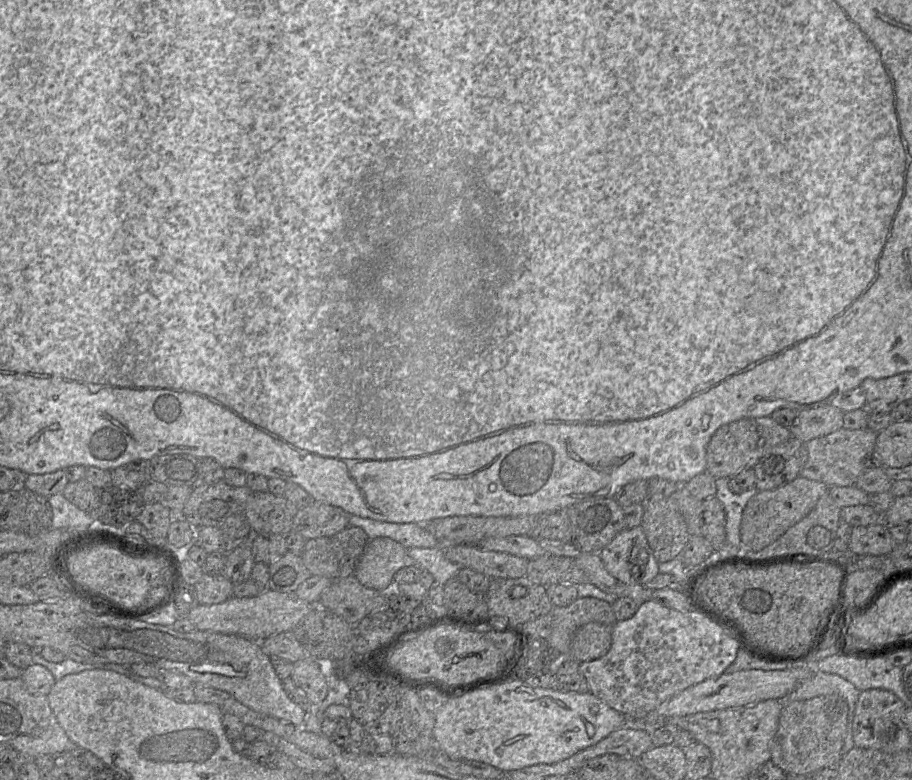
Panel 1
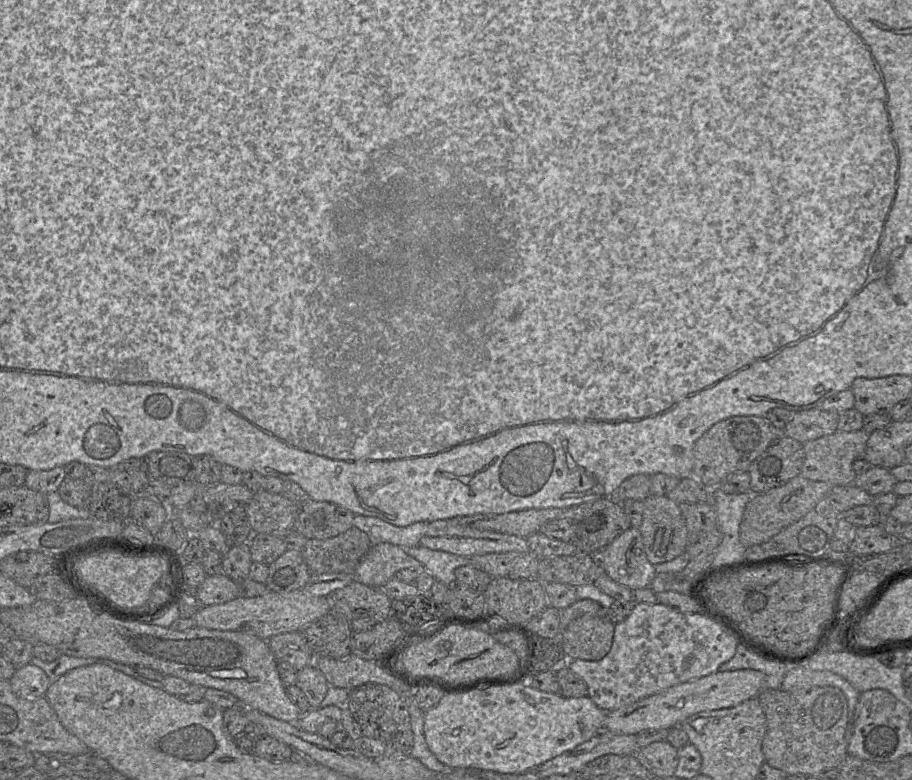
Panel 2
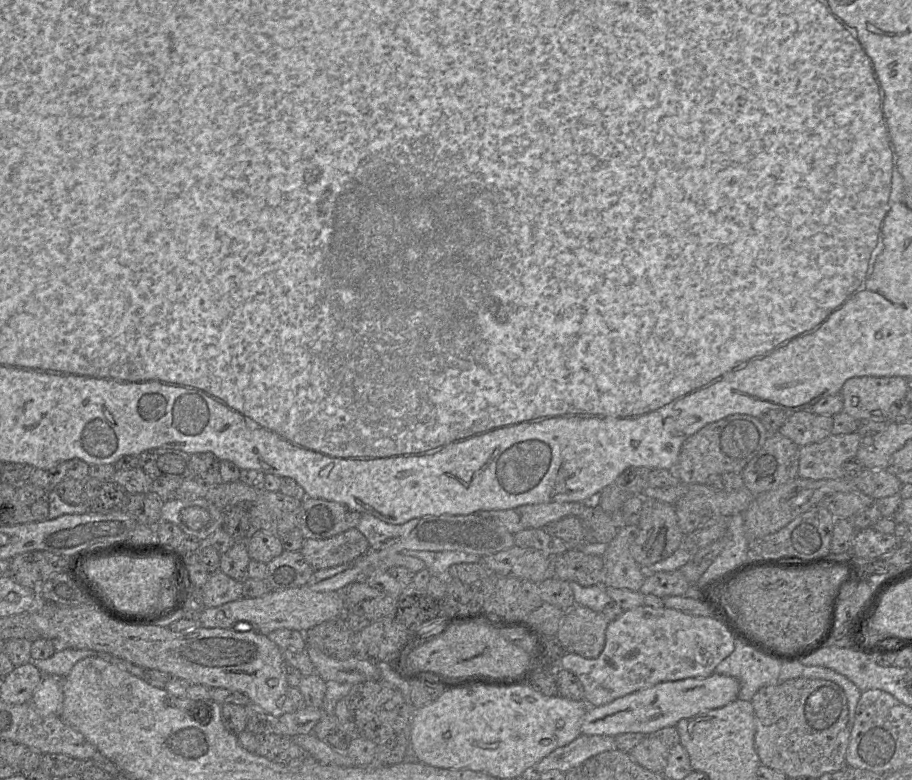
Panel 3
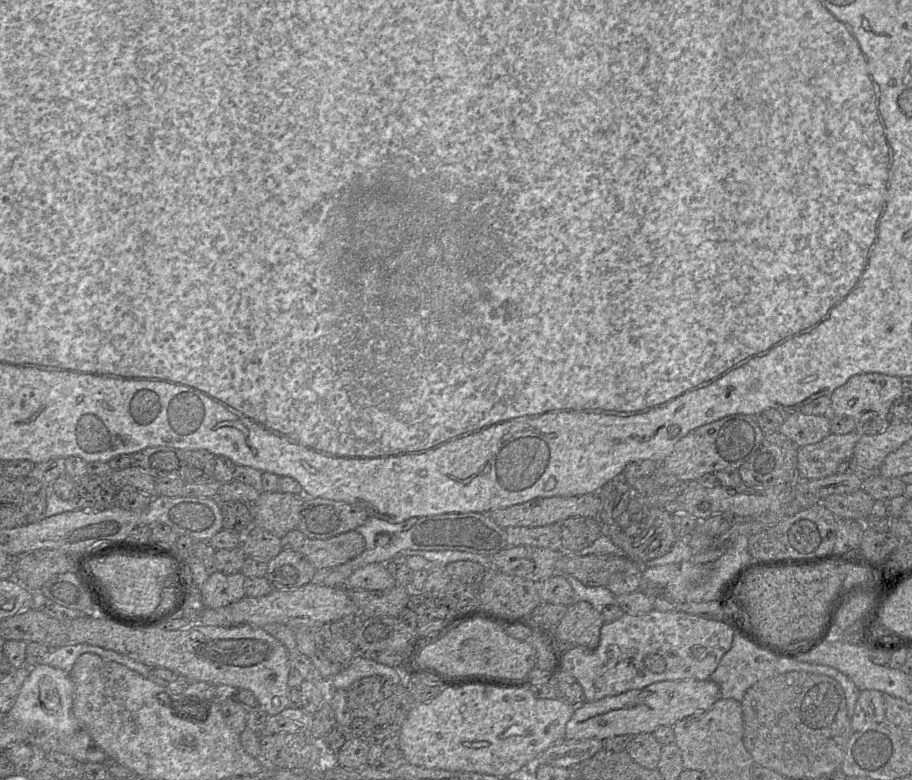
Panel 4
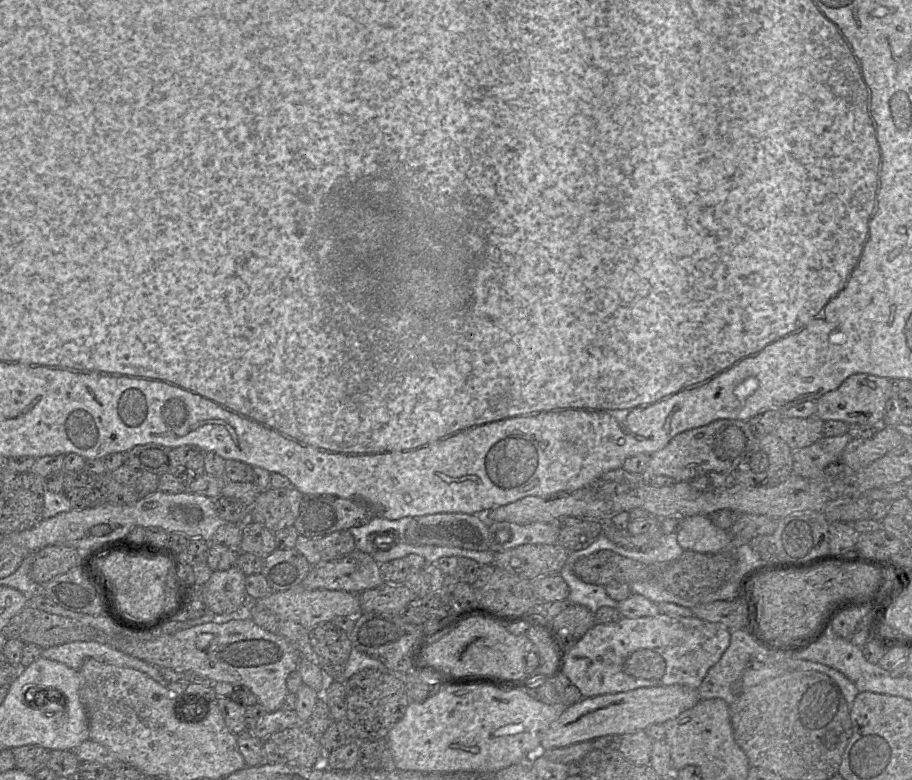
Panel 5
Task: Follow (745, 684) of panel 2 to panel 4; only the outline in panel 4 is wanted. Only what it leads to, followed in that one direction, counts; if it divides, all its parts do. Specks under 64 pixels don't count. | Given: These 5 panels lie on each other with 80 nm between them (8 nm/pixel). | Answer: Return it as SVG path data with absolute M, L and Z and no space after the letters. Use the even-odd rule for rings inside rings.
M686 679L660 681L597 701L584 701L574 708L564 740L605 740L619 735L653 733L659 726L673 726L685 717L706 711L720 698L719 686L714 681Z

